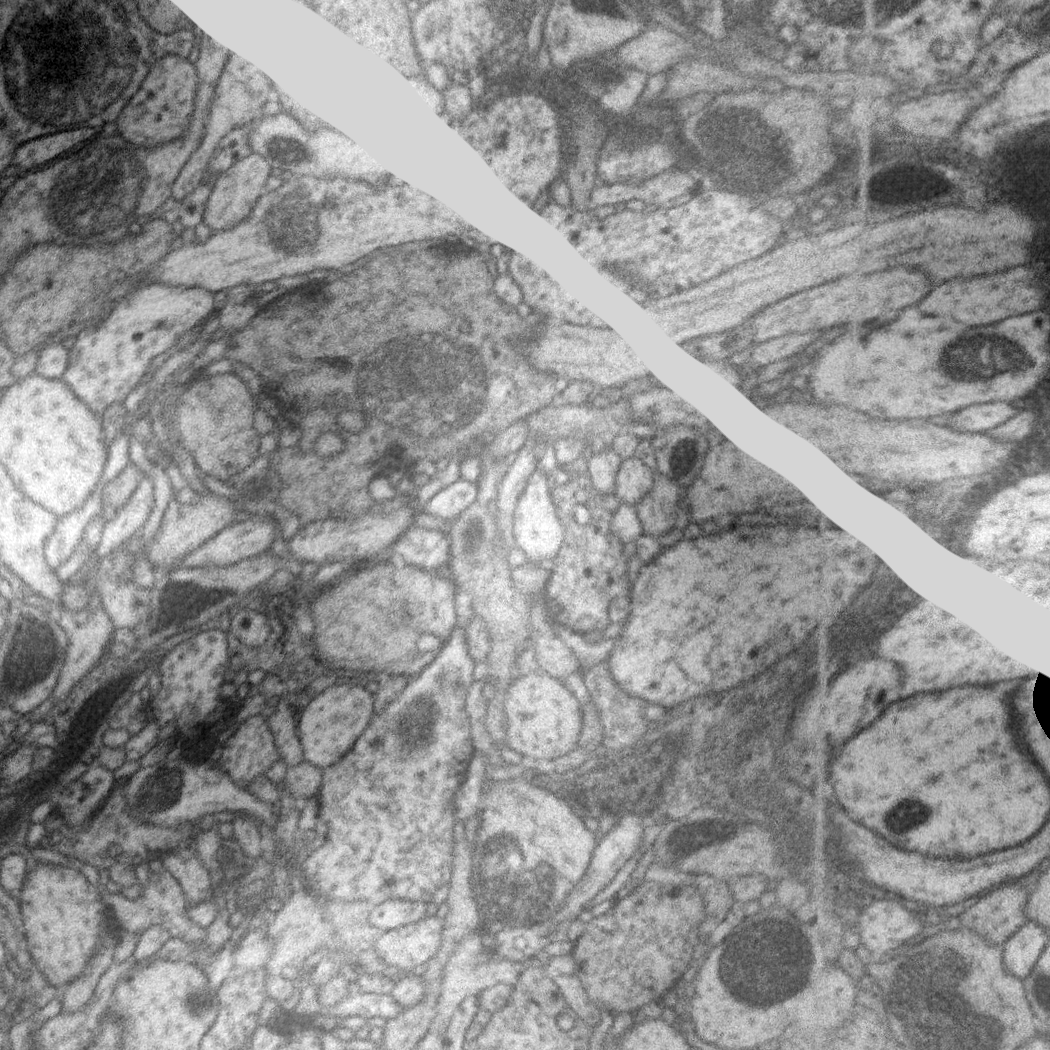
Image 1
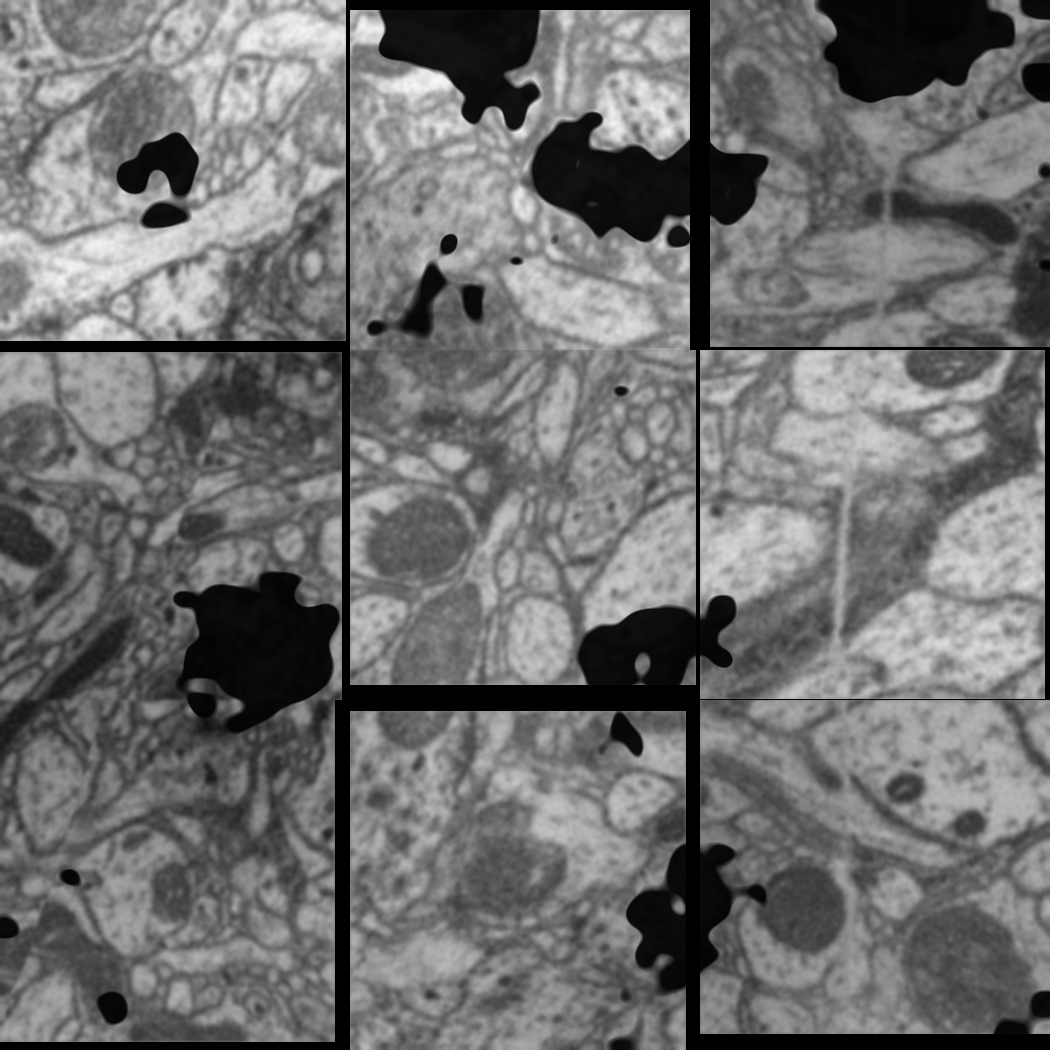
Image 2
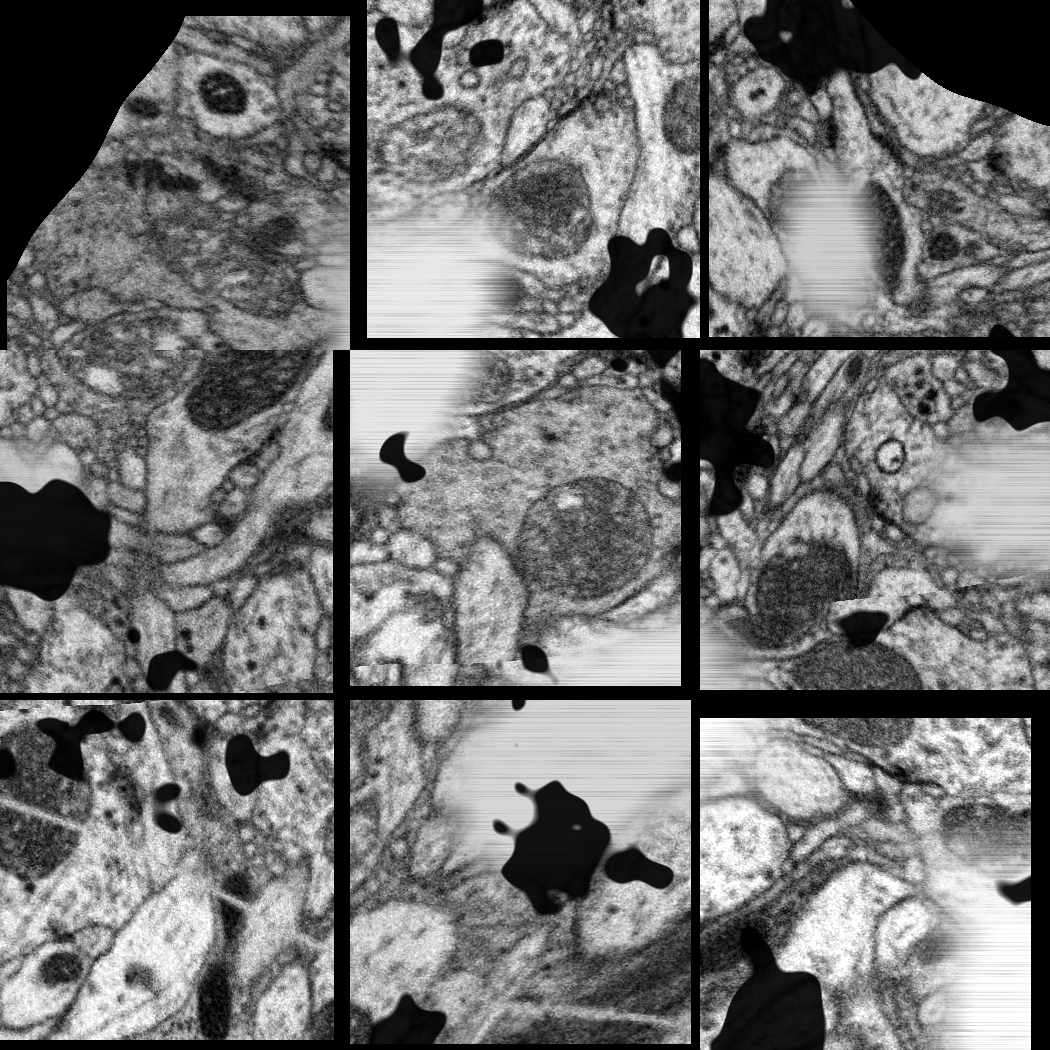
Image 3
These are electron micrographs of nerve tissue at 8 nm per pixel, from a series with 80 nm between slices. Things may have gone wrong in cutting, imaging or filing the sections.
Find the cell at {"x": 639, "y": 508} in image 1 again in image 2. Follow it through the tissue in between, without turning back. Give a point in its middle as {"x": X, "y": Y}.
{"x": 684, "y": 441}

